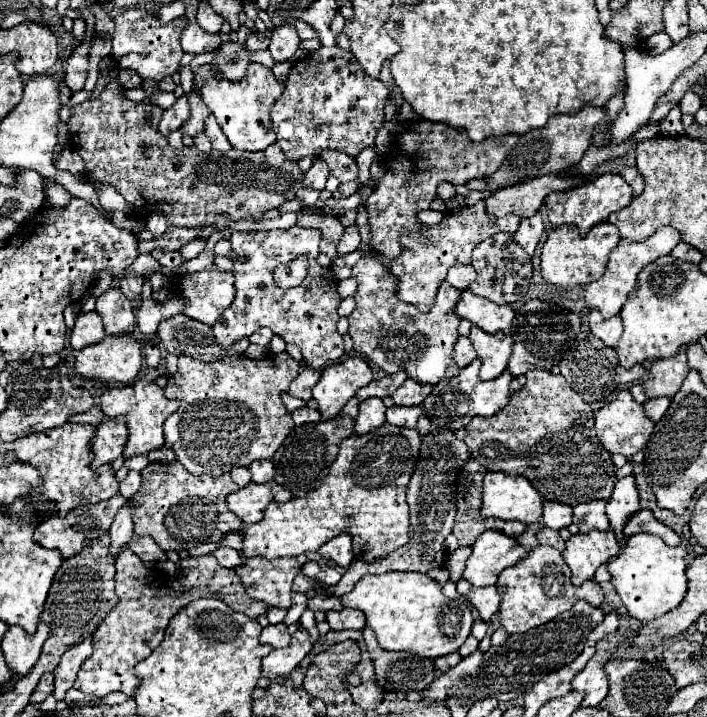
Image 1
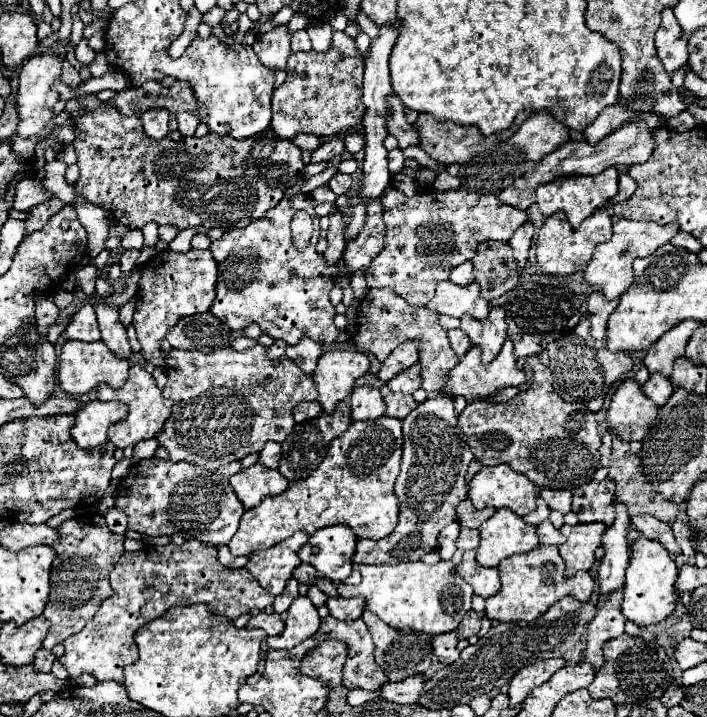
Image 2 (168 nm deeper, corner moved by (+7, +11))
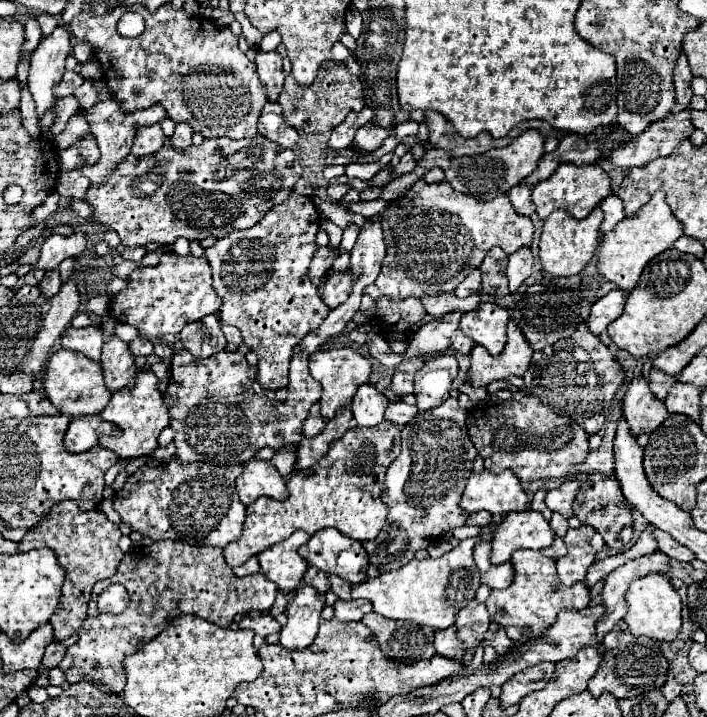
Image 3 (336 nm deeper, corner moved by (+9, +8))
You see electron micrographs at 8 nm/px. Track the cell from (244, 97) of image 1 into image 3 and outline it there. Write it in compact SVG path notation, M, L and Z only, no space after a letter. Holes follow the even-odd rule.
M171 3L161 5L153 13L145 5L117 7L105 17L93 17L87 11L81 11L69 27L77 39L89 41L93 45L107 85L113 89L113 93L117 93L121 109L135 111L151 107L153 103L163 103L167 117L171 117L173 121L189 123L193 131L203 133L205 139L223 135L229 139L243 139L257 135L257 123L263 105L267 103L267 91L259 81L255 63L247 59L247 55L239 49L237 37L229 27L215 25L203 17L189 17L183 9L173 9ZM127 11L135 11L145 19L145 31L135 39L127 39L117 33L117 21Z

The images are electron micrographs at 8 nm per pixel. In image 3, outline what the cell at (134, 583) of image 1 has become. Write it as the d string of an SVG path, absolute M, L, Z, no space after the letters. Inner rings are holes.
M155 541L149 547L135 547L121 559L113 577L99 581L93 587L89 615L77 633L77 643L67 649L59 667L69 683L93 681L103 691L121 695L125 685L123 659L133 655L143 641L149 641L161 633L169 617L191 613L221 627L229 627L233 617L239 613L249 609L271 609L275 595L277 587L273 587L273 583L269 583L269 579L261 573L247 577L233 575L231 567L223 559L223 549L219 547L193 547L181 541ZM113 583L125 585L131 597L121 615L105 615L97 609L101 591Z

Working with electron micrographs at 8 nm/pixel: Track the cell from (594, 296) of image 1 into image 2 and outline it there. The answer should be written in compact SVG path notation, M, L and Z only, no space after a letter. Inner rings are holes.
M625 218L617 220L613 224L613 238L609 242L599 244L593 250L593 258L585 270L585 280L593 286L599 286L599 290L605 294L607 300L617 300L633 284L633 274L631 274L633 260L651 256L659 246L667 244L677 232L679 232L677 222L659 226L653 222L633 222L633 220L625 220Z

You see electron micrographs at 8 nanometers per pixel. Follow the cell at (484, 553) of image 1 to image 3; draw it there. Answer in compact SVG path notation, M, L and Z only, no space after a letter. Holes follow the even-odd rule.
M537 511L507 513L493 527L491 533L491 557L489 561L501 565L511 559L517 549L545 549L553 543L553 531L549 523Z

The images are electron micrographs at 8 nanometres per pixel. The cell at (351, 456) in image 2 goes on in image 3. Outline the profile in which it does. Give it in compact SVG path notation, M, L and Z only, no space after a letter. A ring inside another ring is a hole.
M383 421L375 427L349 429L341 439L331 443L329 455L325 455L325 459L317 461L313 467L309 467L309 471L299 471L289 477L289 497L285 501L259 497L247 507L241 537L223 549L227 565L237 567L245 563L263 549L281 543L297 529L313 535L319 529L335 527L357 541L375 539L389 513L389 507L381 501L385 473L399 453L401 431L395 423Z

